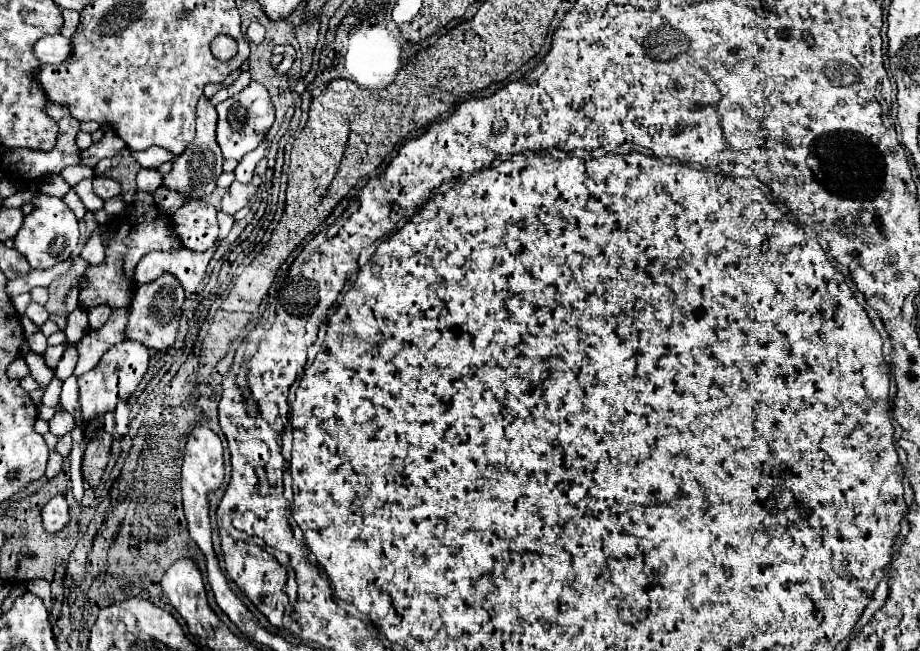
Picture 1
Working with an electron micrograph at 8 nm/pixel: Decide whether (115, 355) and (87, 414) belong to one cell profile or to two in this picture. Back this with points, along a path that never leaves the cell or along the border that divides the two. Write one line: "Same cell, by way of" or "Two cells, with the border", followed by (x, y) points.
Same cell, by way of (98, 373)

